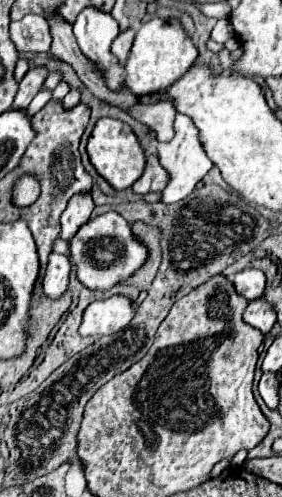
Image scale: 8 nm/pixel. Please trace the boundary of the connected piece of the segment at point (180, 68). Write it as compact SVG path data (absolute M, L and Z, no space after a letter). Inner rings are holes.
M174 18L146 20L136 32L130 56L126 60L126 86L134 96L146 96L158 92L176 82L196 62L196 56L198 48L194 46L192 38L186 34L186 30L178 20Z

